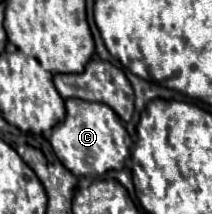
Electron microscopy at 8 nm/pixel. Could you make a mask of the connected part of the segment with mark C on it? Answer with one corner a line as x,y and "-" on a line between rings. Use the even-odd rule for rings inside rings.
67,99
65,107
67,117
51,135
51,147
57,159
73,175
103,175
113,169
123,169
133,142
115,111
103,103
85,103
77,99

